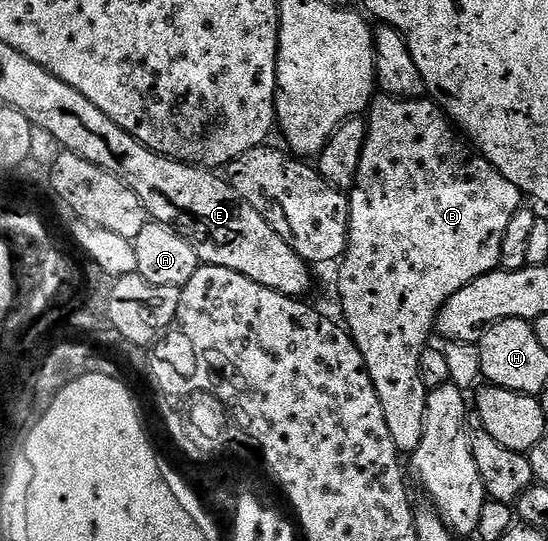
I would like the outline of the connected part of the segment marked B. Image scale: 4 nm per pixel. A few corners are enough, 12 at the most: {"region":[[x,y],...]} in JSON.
{"region":[[374,97],[337,294],[391,440],[521,189],[428,97]]}

